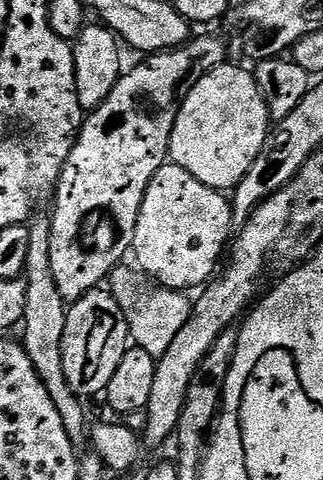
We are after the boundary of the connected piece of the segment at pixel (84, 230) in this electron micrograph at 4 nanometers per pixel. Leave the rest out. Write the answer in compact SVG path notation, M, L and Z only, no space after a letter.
M202 34L199 38L197 35L191 37L190 41L184 43L184 45L177 46L175 50L161 50L159 54L148 54L141 61L142 63L139 66L134 66L131 70L129 67L123 73L116 84L116 88L112 88L112 92L108 92L108 100L104 100L104 104L100 104L85 115L82 128L78 131L78 139L74 142L72 152L64 164L62 175L58 177L56 187L58 199L54 202L54 214L52 213L50 218L50 259L52 260L52 276L56 276L56 288L60 288L60 296L67 304L77 302L90 290L99 289L109 279L111 272L116 267L123 265L125 258L122 257L131 253L134 244L134 233L136 232L137 216L140 214L142 203L144 203L146 189L152 178L156 176L157 170L168 162L172 128L176 124L178 108L188 96L188 92L201 78L208 76L208 72L212 72L212 68L221 66L227 61L226 42L222 38L217 38L214 34Z

